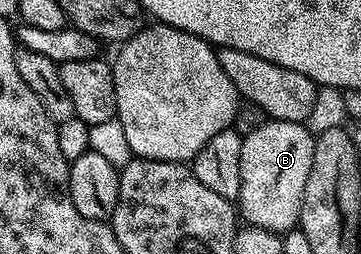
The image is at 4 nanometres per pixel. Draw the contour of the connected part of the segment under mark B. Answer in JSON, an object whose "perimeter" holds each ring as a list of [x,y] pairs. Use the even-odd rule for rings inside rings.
{"perimeter":[[[267,120],[245,135],[240,148],[240,196],[236,206],[251,226],[271,230],[279,236],[295,229],[302,216],[304,184],[312,172],[315,135],[301,122]]]}

